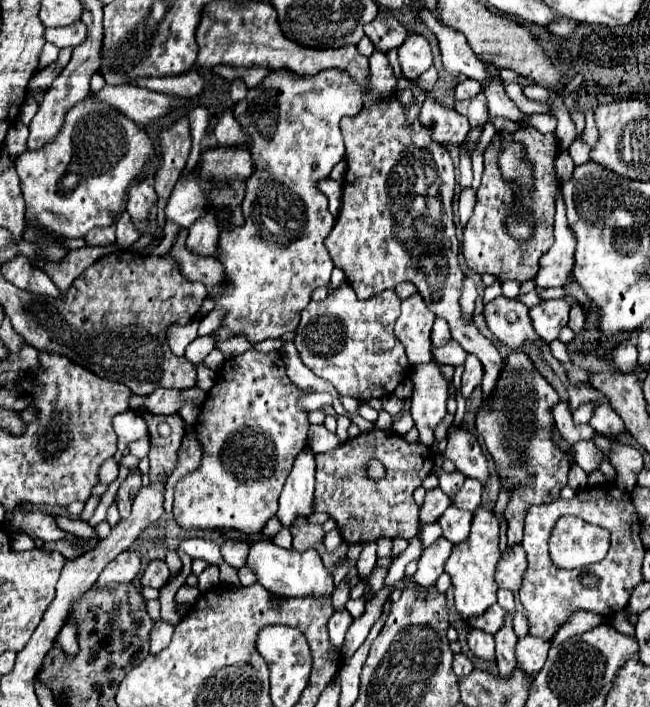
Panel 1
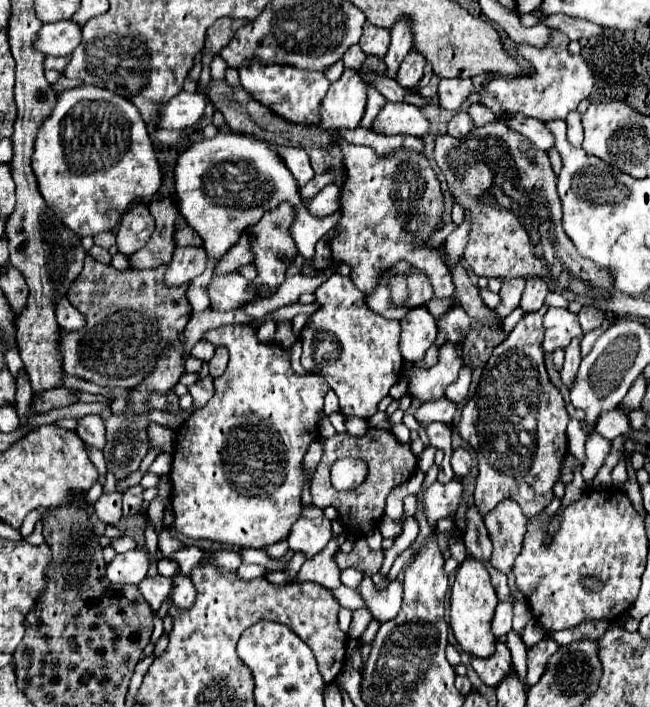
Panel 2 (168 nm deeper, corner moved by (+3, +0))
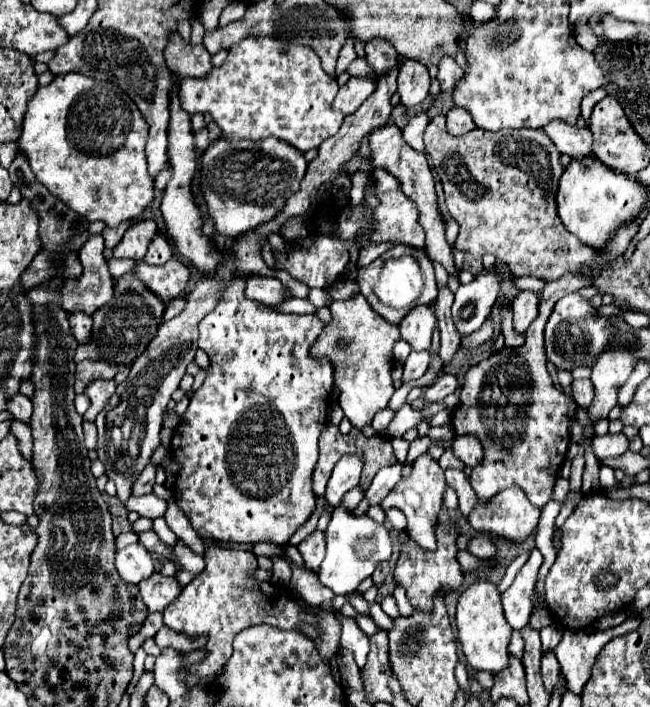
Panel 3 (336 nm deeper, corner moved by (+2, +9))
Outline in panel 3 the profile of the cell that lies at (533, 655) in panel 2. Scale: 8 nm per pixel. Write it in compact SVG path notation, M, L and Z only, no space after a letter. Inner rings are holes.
M544 651L540 673L542 673L542 681L544 681L546 691L552 691L554 683L558 681L558 673L560 673L560 665L558 665L558 659L556 659L554 651Z

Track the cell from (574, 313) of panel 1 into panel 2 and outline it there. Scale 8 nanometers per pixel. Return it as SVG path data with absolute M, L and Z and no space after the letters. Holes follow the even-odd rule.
M577 340L577 342L573 342L573 346L569 346L569 350L565 350L565 366L561 372L561 382L567 388L571 388L571 382L575 380L579 362L581 362L581 356L579 356L579 340Z

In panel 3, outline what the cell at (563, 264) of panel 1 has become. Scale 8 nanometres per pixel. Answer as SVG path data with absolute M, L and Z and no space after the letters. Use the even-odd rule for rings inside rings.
M520 291L518 293L518 297L512 303L514 327L518 333L524 333L530 327L530 323L536 319L538 303L540 303L540 297L536 291Z

